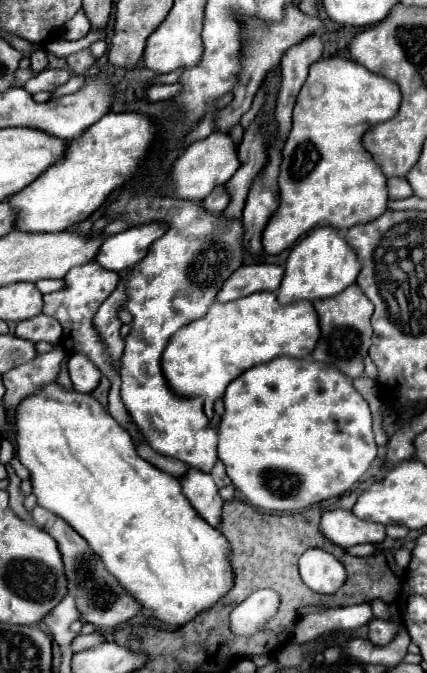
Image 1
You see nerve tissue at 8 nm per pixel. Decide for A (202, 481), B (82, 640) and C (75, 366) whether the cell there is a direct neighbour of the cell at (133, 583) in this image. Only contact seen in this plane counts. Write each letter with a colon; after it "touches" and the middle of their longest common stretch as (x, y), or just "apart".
A: touches (195, 508)
B: apart
C: touches (81, 391)

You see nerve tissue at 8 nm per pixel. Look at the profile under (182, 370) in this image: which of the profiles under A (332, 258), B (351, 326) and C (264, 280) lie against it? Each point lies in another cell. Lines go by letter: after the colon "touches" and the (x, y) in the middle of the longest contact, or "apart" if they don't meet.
A: touches (291, 303)
B: touches (319, 329)
C: touches (244, 297)

